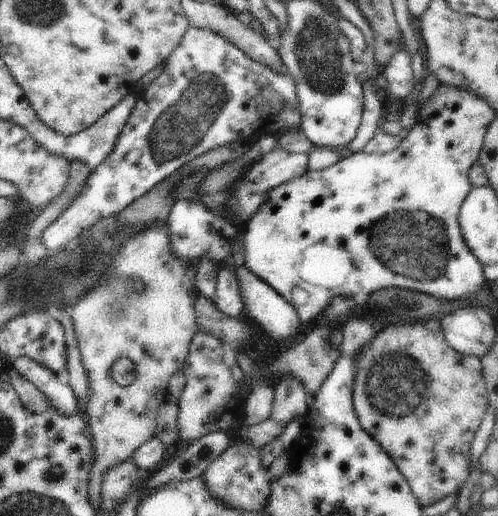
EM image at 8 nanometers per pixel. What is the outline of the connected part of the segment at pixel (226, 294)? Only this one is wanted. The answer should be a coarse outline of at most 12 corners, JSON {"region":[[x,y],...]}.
{"region":[[220,268],[211,299],[221,316],[238,316],[243,302],[235,271]]}

